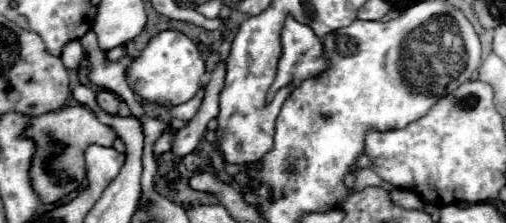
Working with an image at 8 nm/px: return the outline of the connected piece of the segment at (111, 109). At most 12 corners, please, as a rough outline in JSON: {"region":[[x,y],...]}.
{"region":[[102,90],[98,104],[110,116],[118,114],[118,100],[112,92]]}

